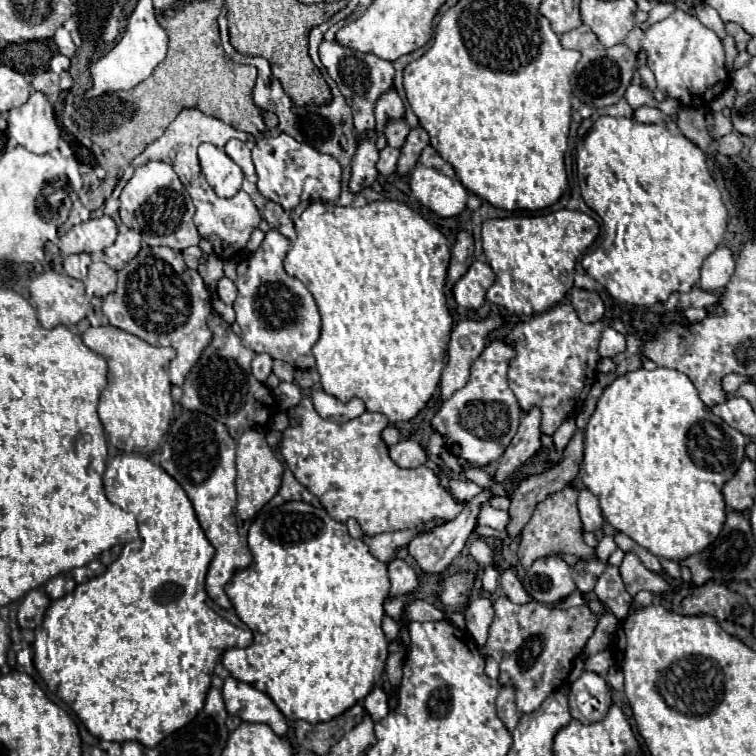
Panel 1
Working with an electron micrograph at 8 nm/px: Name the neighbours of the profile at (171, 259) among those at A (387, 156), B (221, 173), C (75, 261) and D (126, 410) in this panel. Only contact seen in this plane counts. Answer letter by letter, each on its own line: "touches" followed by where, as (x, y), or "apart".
A: apart
B: apart
C: apart
D: touches (151, 345)

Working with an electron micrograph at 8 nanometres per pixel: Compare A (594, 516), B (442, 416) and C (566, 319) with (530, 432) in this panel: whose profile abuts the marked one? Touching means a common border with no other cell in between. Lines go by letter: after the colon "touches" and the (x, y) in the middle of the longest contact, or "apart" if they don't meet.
A: apart
B: touches (512, 437)
C: touches (540, 417)

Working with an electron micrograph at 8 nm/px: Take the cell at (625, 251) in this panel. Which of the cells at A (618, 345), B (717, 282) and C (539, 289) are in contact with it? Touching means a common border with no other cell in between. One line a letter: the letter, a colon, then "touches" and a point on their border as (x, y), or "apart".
A: apart
B: touches (703, 262)
C: touches (587, 250)

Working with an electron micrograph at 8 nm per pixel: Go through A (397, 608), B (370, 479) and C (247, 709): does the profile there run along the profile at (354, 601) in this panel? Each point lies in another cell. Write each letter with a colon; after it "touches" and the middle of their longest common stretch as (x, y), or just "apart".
A: touches (383, 605)
B: touches (331, 516)
C: touches (263, 693)

